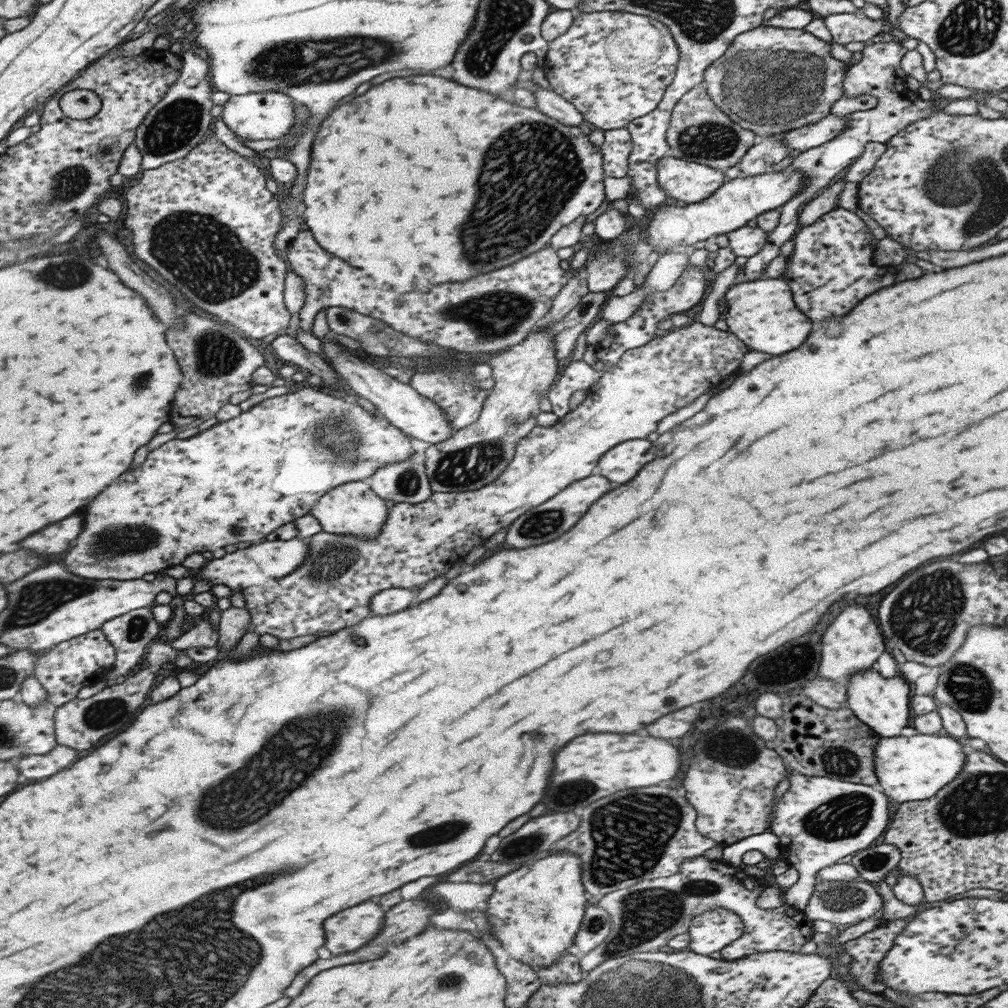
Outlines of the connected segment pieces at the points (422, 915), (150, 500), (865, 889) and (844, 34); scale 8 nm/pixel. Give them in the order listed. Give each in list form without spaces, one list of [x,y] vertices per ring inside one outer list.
[[[403,900],[403,902],[395,904],[395,906],[391,906],[389,912],[385,912],[385,916],[383,916],[383,926],[381,926],[379,934],[377,934],[371,942],[367,942],[365,946],[361,946],[359,950],[349,952],[349,954],[339,954],[339,956],[333,956],[333,958],[327,958],[327,960],[315,960],[309,968],[303,968],[303,970],[294,977],[294,980],[287,987],[287,990],[283,991],[283,996],[287,996],[287,998],[297,996],[299,990],[307,984],[307,980],[313,978],[313,976],[315,976],[317,972],[321,972],[321,970],[327,970],[327,968],[333,968],[333,966],[341,966],[341,964],[355,964],[355,962],[373,960],[375,954],[377,954],[381,948],[385,948],[385,946],[393,946],[393,944],[397,944],[397,942],[409,938],[409,936],[419,934],[419,932],[429,924],[429,916],[431,916],[433,912],[435,912],[435,908],[433,908],[429,902],[425,902],[425,900]]]
[[[303,387],[293,393],[285,393],[279,396],[259,401],[249,410],[241,411],[237,417],[225,421],[219,421],[201,434],[187,438],[187,440],[169,440],[167,444],[151,450],[145,458],[145,462],[139,468],[129,470],[123,474],[123,478],[115,478],[107,490],[87,506],[85,514],[85,530],[77,538],[77,544],[67,553],[64,565],[79,576],[97,580],[133,580],[140,579],[143,574],[157,573],[169,566],[181,564],[181,561],[191,553],[201,553],[205,550],[223,548],[227,544],[238,545],[239,549],[247,548],[263,542],[269,534],[272,534],[279,526],[293,523],[308,513],[308,510],[329,490],[345,484],[345,482],[357,482],[357,480],[368,481],[373,472],[386,464],[395,464],[411,458],[412,452],[409,439],[398,428],[389,424],[382,415],[372,415],[363,406],[356,404],[350,395],[335,395],[325,389],[318,387]]]
[[[817,879],[813,894],[809,897],[803,912],[812,921],[826,920],[830,921],[833,926],[838,924],[855,924],[881,910],[883,906],[882,899],[875,891],[874,884],[863,880],[829,881]]]
[[[861,10],[852,14],[831,14],[821,20],[830,32],[833,43],[842,46],[850,42],[866,42],[885,30],[884,20],[870,20]]]

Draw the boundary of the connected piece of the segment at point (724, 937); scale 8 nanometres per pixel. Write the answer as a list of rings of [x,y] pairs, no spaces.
[[[706,910],[691,919],[687,930],[691,942],[686,949],[708,956],[737,940],[743,931],[744,924],[740,917],[730,910]]]

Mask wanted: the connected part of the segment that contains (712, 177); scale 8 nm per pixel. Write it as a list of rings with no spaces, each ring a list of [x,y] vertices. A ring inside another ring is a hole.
[[[669,155],[656,162],[656,181],[670,202],[691,204],[707,198],[723,183],[723,171]]]

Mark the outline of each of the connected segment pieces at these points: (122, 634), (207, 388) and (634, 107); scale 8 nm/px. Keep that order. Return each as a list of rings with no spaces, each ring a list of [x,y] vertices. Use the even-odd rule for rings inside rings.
[[[143,607],[112,618],[101,630],[114,648],[114,661],[106,674],[106,679],[112,683],[137,664],[145,647],[158,639],[160,628],[150,609]]]
[[[186,311],[184,326],[167,332],[171,338],[171,350],[179,360],[182,380],[171,402],[171,424],[175,428],[191,426],[194,422],[213,417],[227,403],[234,392],[251,389],[251,372],[263,364],[259,348],[243,339],[239,330],[216,318],[203,318]]]
[[[616,11],[575,12],[570,27],[547,44],[545,58],[540,61],[540,66],[551,90],[570,102],[583,121],[605,131],[623,128],[657,107],[674,77],[678,55],[669,29],[651,17]]]

